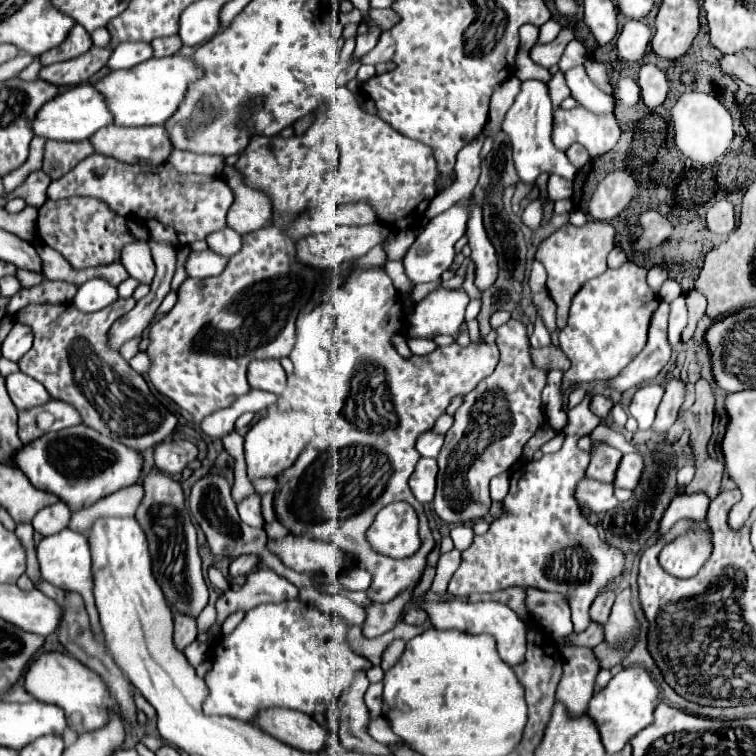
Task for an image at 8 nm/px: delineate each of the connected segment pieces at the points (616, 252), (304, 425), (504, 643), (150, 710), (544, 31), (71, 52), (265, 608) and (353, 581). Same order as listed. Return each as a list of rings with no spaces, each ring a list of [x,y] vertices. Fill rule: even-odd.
[[[615,246],[613,252],[607,256],[607,266],[609,268],[619,268],[623,262],[627,262],[627,254],[619,246]]]
[[[273,410],[265,418],[251,424],[249,432],[245,434],[245,458],[247,458],[249,480],[261,476],[271,478],[289,468],[311,438],[313,438],[311,416],[299,410]]]
[[[451,598],[451,600],[445,600],[445,602],[423,602],[421,608],[427,612],[427,620],[437,630],[455,628],[455,630],[469,632],[469,634],[483,634],[483,632],[491,634],[497,640],[499,658],[503,662],[507,662],[509,666],[521,664],[521,660],[525,658],[525,624],[519,622],[517,614],[501,602],[471,604],[471,602],[461,600],[461,598]]]
[[[137,691],[133,694],[134,700],[135,700],[135,705],[138,710],[143,711],[148,720],[151,720],[153,717],[155,717],[156,712],[155,709],[141,696]]]
[[[555,18],[547,20],[547,22],[539,28],[539,40],[537,40],[537,44],[543,44],[543,42],[551,42],[551,40],[555,40],[559,30],[561,30],[561,24],[559,24]]]
[[[75,24],[75,28],[67,34],[67,40],[63,40],[63,44],[59,44],[59,48],[51,48],[51,52],[41,54],[41,64],[49,66],[55,62],[63,62],[63,60],[71,60],[79,54],[85,54],[91,48],[91,36],[87,30],[83,30],[79,24]]]
[[[289,600],[281,604],[261,604],[245,614],[241,624],[233,634],[223,636],[213,648],[215,660],[211,672],[205,676],[209,686],[209,696],[203,704],[207,714],[227,714],[245,722],[253,722],[257,710],[281,706],[291,710],[301,710],[305,714],[315,714],[315,710],[325,712],[333,700],[353,682],[353,674],[363,668],[371,668],[371,662],[355,654],[347,640],[347,622],[335,616],[327,616],[317,608],[309,608],[299,600]]]
[[[347,570],[341,576],[341,586],[347,590],[367,590],[369,584],[371,584],[371,574],[367,574],[365,570]]]

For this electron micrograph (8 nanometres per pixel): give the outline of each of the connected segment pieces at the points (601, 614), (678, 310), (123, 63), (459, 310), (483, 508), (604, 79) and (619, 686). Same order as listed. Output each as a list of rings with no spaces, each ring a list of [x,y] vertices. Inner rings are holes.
[[[607,590],[607,592],[601,592],[593,604],[591,604],[591,620],[599,622],[599,624],[605,624],[607,618],[609,618],[609,612],[611,612],[611,606],[613,606],[613,598],[615,598],[615,592],[613,590]]]
[[[685,294],[671,302],[671,316],[669,316],[669,344],[675,346],[681,342],[681,332],[687,326],[687,302]]]
[[[123,42],[113,50],[107,66],[111,70],[131,68],[131,66],[137,66],[137,64],[149,60],[149,58],[153,58],[153,48],[147,42]]]
[[[433,290],[413,310],[403,334],[407,338],[435,338],[439,334],[457,336],[465,322],[469,296],[459,290]]]
[[[511,318],[495,332],[495,344],[501,352],[499,364],[493,374],[463,396],[463,404],[457,408],[453,416],[455,422],[437,456],[439,474],[433,506],[443,522],[471,522],[483,518],[491,508],[489,480],[507,472],[517,462],[527,440],[545,422],[541,390],[547,384],[547,374],[531,362],[527,326]]]
[[[585,62],[585,70],[593,84],[597,84],[605,94],[609,94],[609,96],[613,94],[613,86],[609,82],[609,72],[603,62]]]
[[[629,666],[619,674],[615,674],[603,690],[593,694],[587,714],[595,720],[607,754],[613,754],[619,752],[637,732],[651,726],[653,710],[657,704],[659,704],[659,686],[655,684],[651,672],[645,670],[643,666]]]

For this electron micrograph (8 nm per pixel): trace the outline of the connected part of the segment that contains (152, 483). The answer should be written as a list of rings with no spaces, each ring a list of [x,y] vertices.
[[[157,468],[149,470],[143,478],[145,496],[135,512],[139,526],[143,528],[151,552],[151,566],[153,576],[163,588],[165,600],[173,604],[173,608],[185,616],[197,618],[201,610],[207,606],[209,592],[207,584],[201,574],[201,558],[197,550],[197,532],[195,526],[185,510],[185,496],[183,488],[177,480],[169,478],[167,474],[159,472]]]

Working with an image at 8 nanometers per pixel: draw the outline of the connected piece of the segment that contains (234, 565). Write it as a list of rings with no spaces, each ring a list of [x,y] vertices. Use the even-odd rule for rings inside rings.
[[[243,554],[243,556],[239,556],[239,558],[235,558],[231,562],[229,572],[231,572],[231,576],[249,574],[257,564],[259,564],[259,556],[255,556],[255,554]]]

